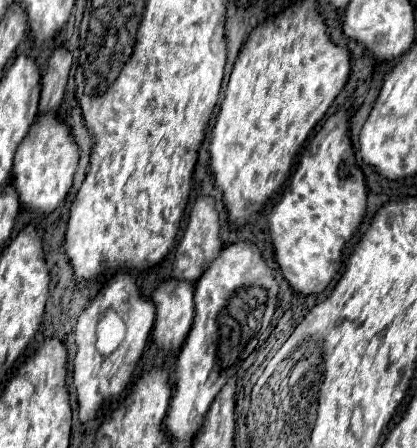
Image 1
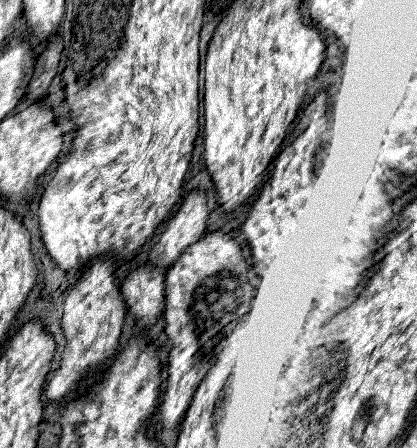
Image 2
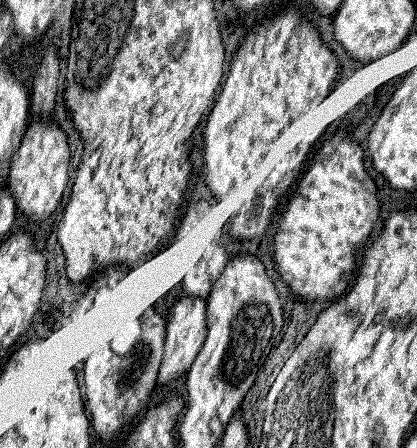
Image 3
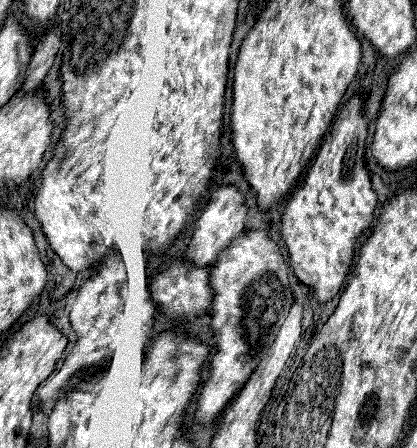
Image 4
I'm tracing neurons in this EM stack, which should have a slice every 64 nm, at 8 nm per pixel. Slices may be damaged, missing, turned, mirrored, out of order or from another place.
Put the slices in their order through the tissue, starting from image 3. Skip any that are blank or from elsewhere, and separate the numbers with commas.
3, 1, 2, 4

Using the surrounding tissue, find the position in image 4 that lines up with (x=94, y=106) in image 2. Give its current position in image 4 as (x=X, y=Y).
(x=86, y=102)

